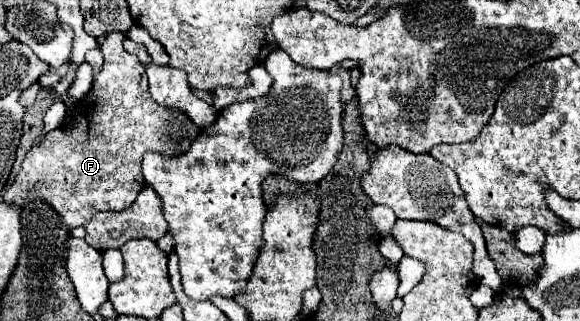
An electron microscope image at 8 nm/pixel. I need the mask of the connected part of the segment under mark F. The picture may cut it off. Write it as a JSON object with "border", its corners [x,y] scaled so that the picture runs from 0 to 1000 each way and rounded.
{"border":[[[193,97],[183,109],[176,134],[176,165],[179,165],[179,202],[169,227],[162,227],[162,259],[159,277],[145,308],[138,308],[131,327],[117,333],[114,358],[133,358],[121,368],[145,377],[124,377],[117,396],[97,399],[76,433],[72,452],[62,452],[52,464],[52,483],[38,502],[38,520],[55,526],[55,589],[41,595],[41,620],[34,607],[31,639],[45,645],[48,632],[69,620],[83,632],[107,682],[107,701],[114,713],[128,713],[138,701],[148,701],[162,664],[169,657],[210,657],[224,645],[234,620],[234,607],[248,583],[248,545],[241,526],[245,483],[252,470],[272,470],[276,483],[300,489],[314,483],[328,464],[328,445],[341,427],[345,402],[334,389],[334,377],[307,346],[307,340],[290,340],[276,321],[269,321],[255,283],[255,240],[252,240],[252,209],[238,190],[234,171],[224,171],[210,146],[210,103]]]}

